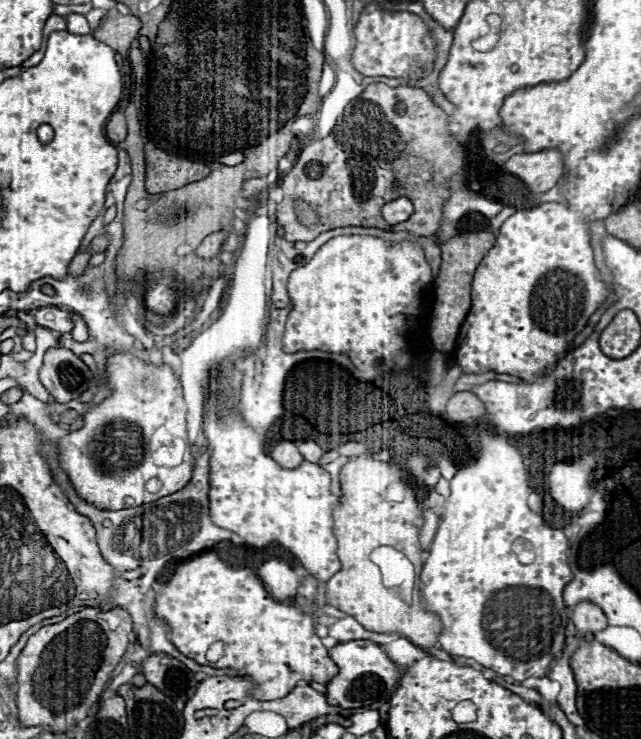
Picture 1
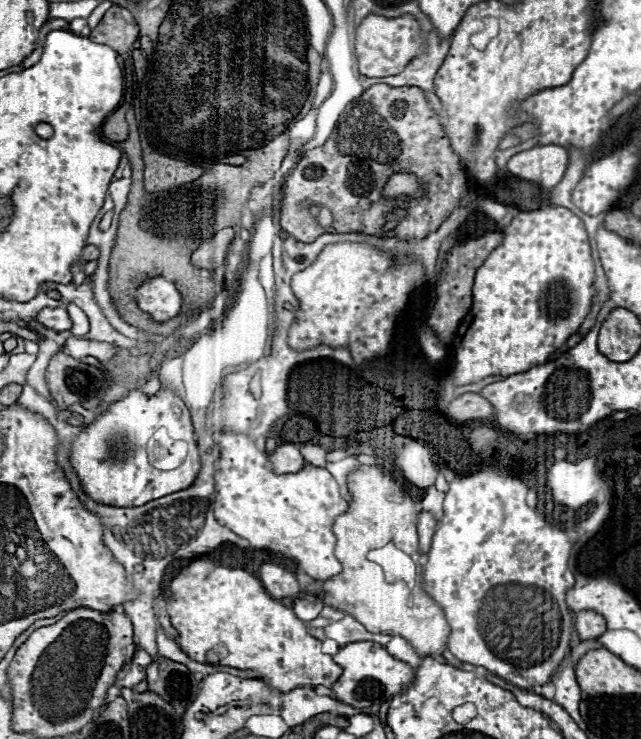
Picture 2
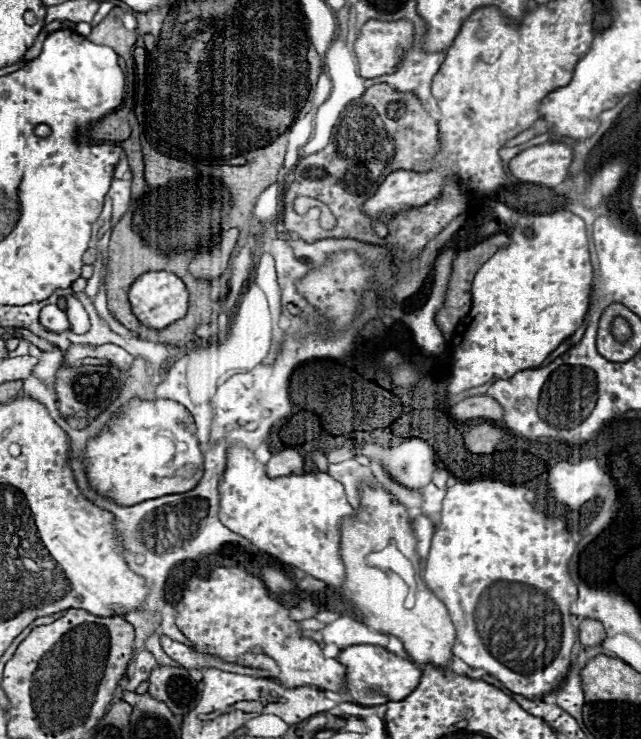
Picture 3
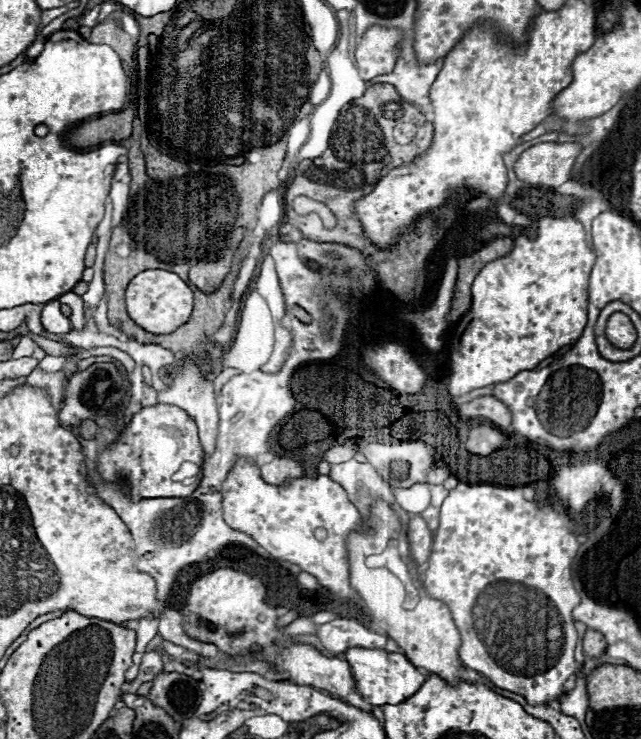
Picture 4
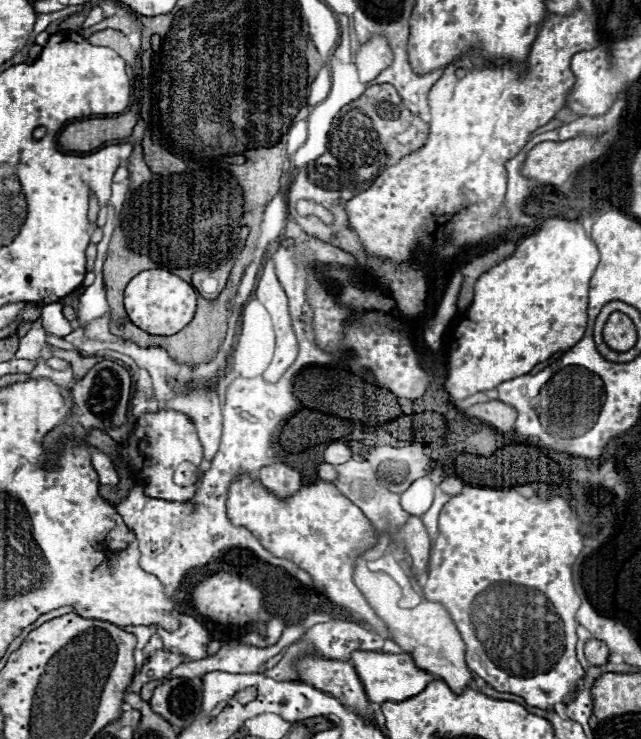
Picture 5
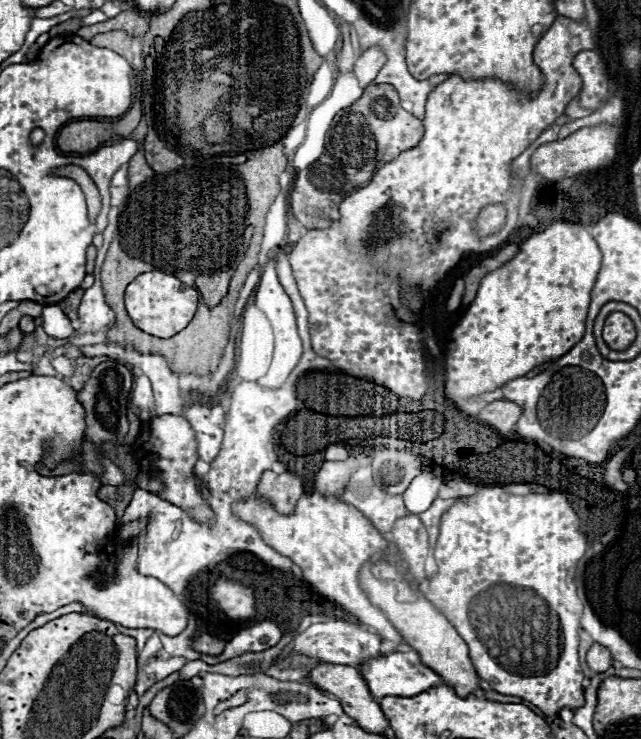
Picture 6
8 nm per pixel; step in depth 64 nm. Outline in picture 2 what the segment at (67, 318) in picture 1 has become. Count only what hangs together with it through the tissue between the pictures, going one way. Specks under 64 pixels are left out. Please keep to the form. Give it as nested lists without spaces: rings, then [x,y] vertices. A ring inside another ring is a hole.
[[[44,308],[38,318],[36,318],[42,326],[50,328],[50,330],[56,330],[56,332],[64,332],[64,330],[70,330],[72,328],[72,322],[68,318],[68,312],[66,310],[58,310],[58,308]]]

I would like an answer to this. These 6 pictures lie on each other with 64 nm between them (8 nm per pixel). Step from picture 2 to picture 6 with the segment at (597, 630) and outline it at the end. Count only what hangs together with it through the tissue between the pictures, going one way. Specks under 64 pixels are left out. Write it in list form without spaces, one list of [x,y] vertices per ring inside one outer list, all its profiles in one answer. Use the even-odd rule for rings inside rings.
[[[594,644],[588,650],[588,654],[586,654],[586,662],[588,662],[590,670],[594,670],[594,672],[606,672],[612,666],[612,656],[610,656],[610,652],[604,646]]]

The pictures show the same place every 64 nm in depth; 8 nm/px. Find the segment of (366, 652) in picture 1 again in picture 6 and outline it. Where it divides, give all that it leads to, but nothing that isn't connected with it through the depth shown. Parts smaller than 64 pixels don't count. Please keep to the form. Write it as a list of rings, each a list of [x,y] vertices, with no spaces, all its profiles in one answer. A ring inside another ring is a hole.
[[[416,650],[410,652],[392,652],[392,654],[384,654],[378,658],[370,658],[366,660],[362,666],[362,676],[370,688],[370,694],[380,700],[388,694],[396,694],[396,696],[412,696],[412,694],[420,694],[424,690],[430,690],[434,686],[444,684],[442,676],[436,674],[432,668],[424,666],[420,660],[420,654]]]

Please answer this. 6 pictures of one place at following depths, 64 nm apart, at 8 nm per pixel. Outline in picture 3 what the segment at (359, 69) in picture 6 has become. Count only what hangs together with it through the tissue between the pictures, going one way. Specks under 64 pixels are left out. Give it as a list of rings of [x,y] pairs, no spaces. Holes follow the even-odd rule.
[[[368,20],[354,46],[358,64],[360,64],[360,74],[364,78],[378,78],[378,76],[396,72],[396,66],[402,62],[402,54],[406,54],[408,46],[412,44],[412,36],[414,36],[414,28],[410,22]]]

